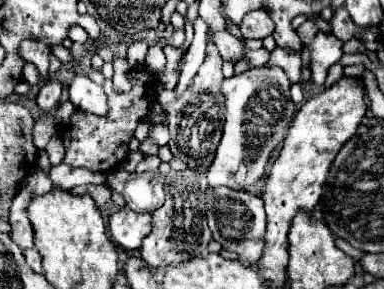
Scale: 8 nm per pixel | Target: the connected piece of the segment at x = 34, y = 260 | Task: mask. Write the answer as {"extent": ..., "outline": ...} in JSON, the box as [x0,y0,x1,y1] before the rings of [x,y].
{"extent":[25,247,43,273],"outline":[[[35,247],[25,251],[25,259],[27,259],[27,265],[29,265],[35,273],[41,273],[41,271],[43,271],[43,269],[41,269],[41,261],[43,261],[43,257],[39,255],[39,251],[37,251]]]}

